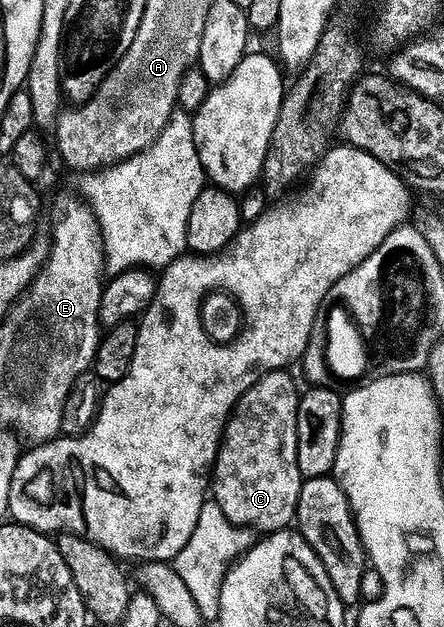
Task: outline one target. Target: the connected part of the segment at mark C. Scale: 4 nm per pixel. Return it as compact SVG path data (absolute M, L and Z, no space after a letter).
M282 370L262 375L240 398L240 404L232 412L228 425L224 428L224 438L220 444L220 452L216 455L214 474L210 479L214 500L225 517L233 526L248 528L255 533L289 530L296 523L298 497L302 497L305 479L298 469L298 405L302 391L301 388L296 388L295 381L288 374L287 370Z

